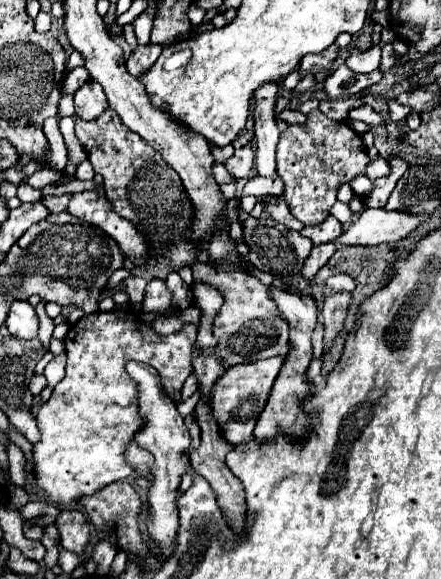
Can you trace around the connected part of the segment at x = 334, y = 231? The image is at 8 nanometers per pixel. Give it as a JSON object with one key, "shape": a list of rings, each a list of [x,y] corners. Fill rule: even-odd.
{"shape":[[[329,217],[315,227],[303,227],[301,235],[311,239],[313,245],[321,245],[321,243],[331,243],[333,239],[337,239],[341,235],[341,231],[343,231],[341,223],[335,217]]]}

